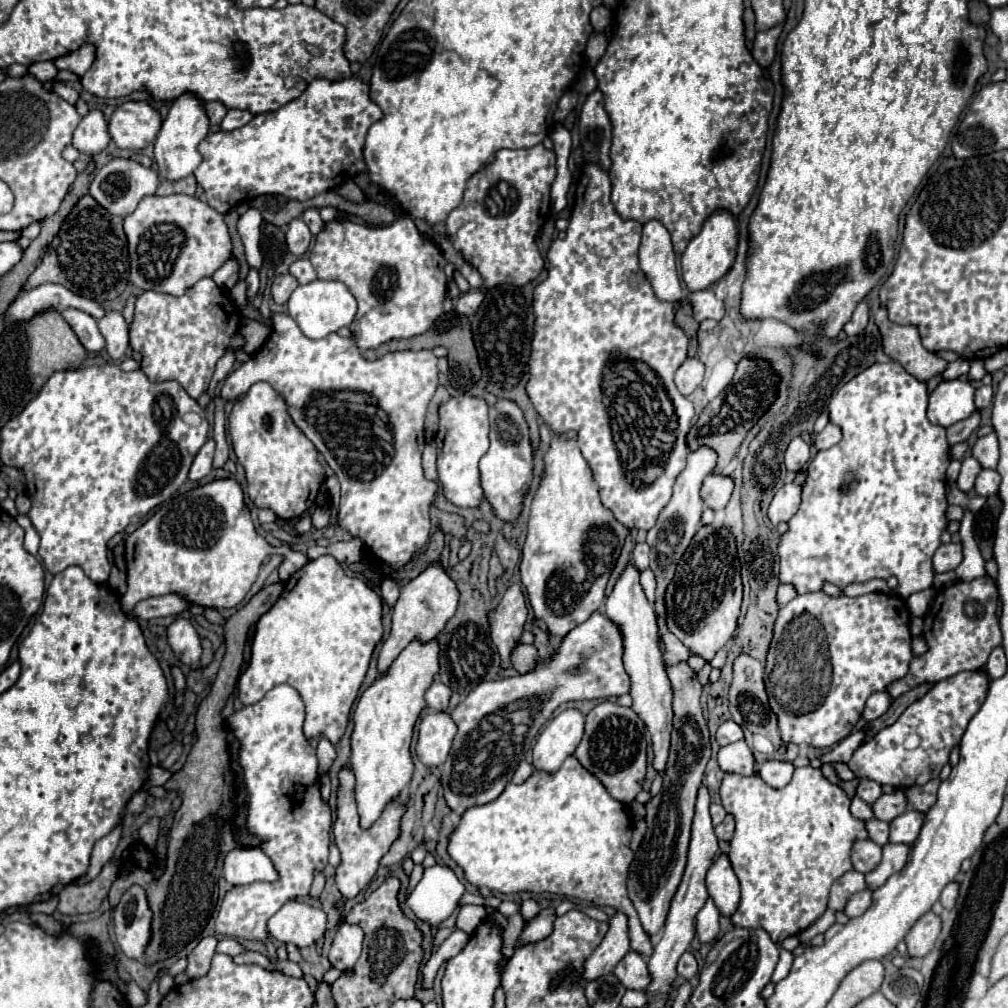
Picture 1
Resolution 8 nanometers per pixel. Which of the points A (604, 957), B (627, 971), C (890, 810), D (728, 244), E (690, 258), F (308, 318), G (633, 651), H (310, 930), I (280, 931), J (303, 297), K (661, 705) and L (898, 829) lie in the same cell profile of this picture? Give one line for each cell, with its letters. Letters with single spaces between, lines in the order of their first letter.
A
B
C
D E
F J
G K
H I
L

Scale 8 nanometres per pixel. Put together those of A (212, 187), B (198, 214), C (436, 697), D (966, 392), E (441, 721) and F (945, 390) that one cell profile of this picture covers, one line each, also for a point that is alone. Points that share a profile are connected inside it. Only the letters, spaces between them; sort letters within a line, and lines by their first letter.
A
B
C
D F
E

